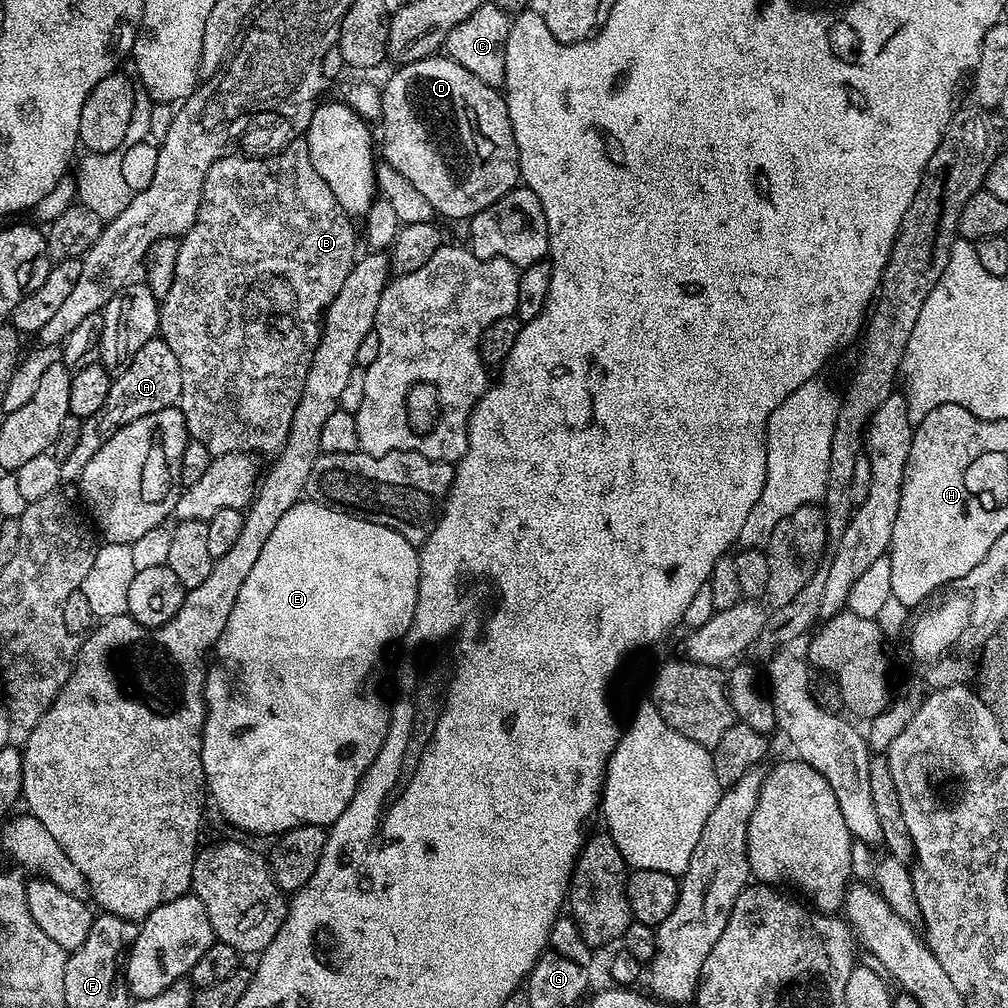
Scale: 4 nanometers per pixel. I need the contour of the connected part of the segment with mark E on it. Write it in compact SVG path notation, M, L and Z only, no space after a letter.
M310 499L290 506L282 514L278 526L266 538L258 562L250 569L238 598L234 598L234 610L218 638L214 655L208 666L208 677L204 683L204 731L200 737L200 753L206 777L206 788L216 799L216 808L236 828L249 832L252 836L275 838L281 832L289 832L303 824L330 826L346 810L354 790L366 770L378 758L382 742L388 733L389 705L380 697L380 680L376 677L376 663L391 640L407 637L414 622L414 610L418 602L418 582L420 581L420 554L417 545L411 544L405 536L378 526L369 520L339 512L316 504Z

